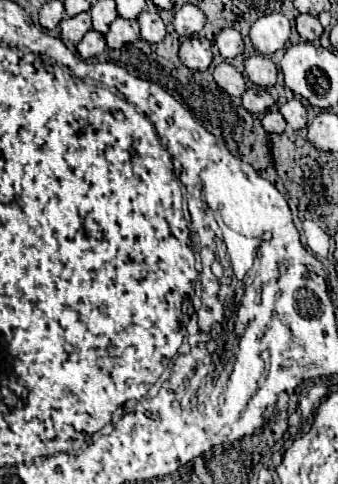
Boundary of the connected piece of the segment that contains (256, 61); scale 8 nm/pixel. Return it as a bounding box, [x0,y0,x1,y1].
[246,55,278,87]

